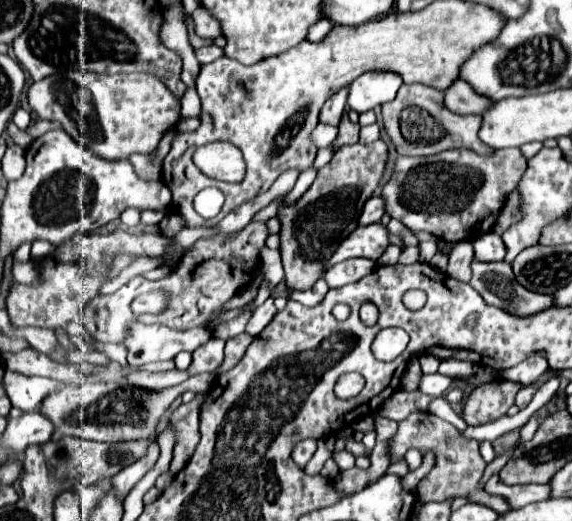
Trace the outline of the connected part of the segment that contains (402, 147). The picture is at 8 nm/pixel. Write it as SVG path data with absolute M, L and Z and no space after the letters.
M422 83L402 85L396 99L382 105L382 117L390 139L396 143L398 155L426 157L426 155L436 155L438 151L446 151L450 147L470 147L470 151L478 151L478 155L494 153L494 149L488 149L478 139L478 131L482 125L480 115L452 113L444 103L444 91L426 87Z

